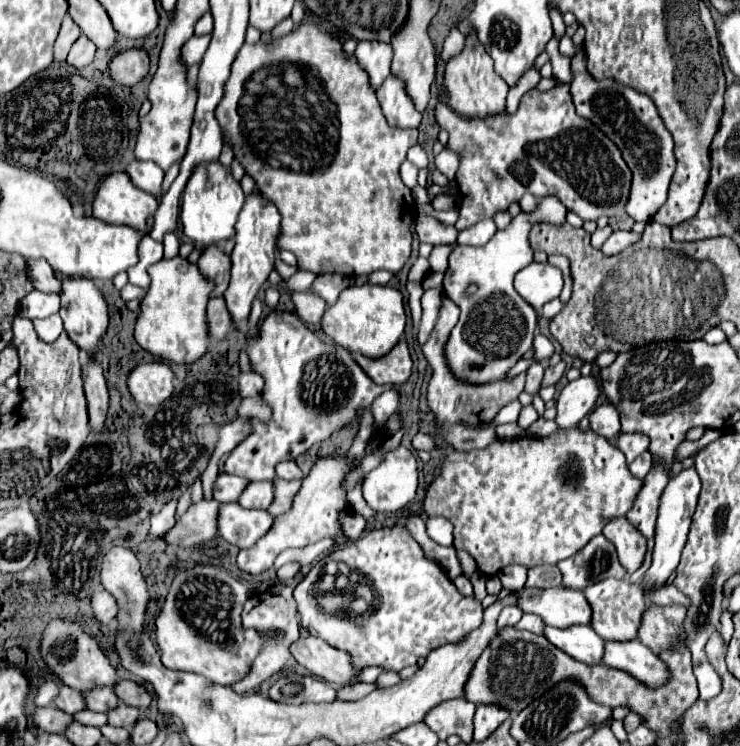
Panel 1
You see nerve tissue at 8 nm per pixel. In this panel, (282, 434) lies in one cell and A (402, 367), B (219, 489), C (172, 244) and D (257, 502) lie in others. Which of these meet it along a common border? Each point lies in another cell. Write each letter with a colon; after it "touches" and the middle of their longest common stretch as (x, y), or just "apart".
A: touches (362, 368)
B: touches (236, 475)
C: apart
D: touches (261, 480)

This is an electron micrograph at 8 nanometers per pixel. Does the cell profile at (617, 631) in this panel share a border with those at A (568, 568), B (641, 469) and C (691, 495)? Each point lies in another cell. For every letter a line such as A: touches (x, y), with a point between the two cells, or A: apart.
A: touches (603, 580)
B: apart
C: touches (642, 593)

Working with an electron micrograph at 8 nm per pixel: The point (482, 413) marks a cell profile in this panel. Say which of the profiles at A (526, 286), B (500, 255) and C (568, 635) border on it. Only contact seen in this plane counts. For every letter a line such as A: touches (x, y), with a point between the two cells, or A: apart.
A: apart
B: touches (446, 361)
C: apart

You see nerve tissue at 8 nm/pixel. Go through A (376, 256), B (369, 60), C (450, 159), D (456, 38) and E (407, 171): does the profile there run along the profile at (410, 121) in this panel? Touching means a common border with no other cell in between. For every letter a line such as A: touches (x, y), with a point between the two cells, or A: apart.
A: touches (385, 116)
B: touches (383, 82)
C: apart
D: apart
E: apart

